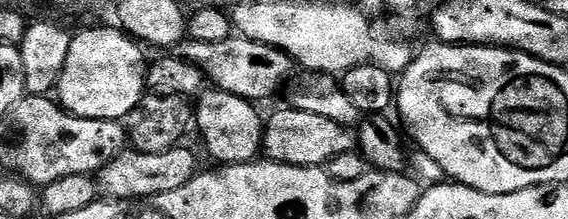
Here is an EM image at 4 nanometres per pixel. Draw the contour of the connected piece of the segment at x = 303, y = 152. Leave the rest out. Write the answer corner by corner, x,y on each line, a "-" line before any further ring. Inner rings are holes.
285,107
279,113
267,116
262,131
262,148
265,156
281,165
325,166
336,156
351,152
356,145
356,137
349,129
324,119
321,115
312,115
293,107

